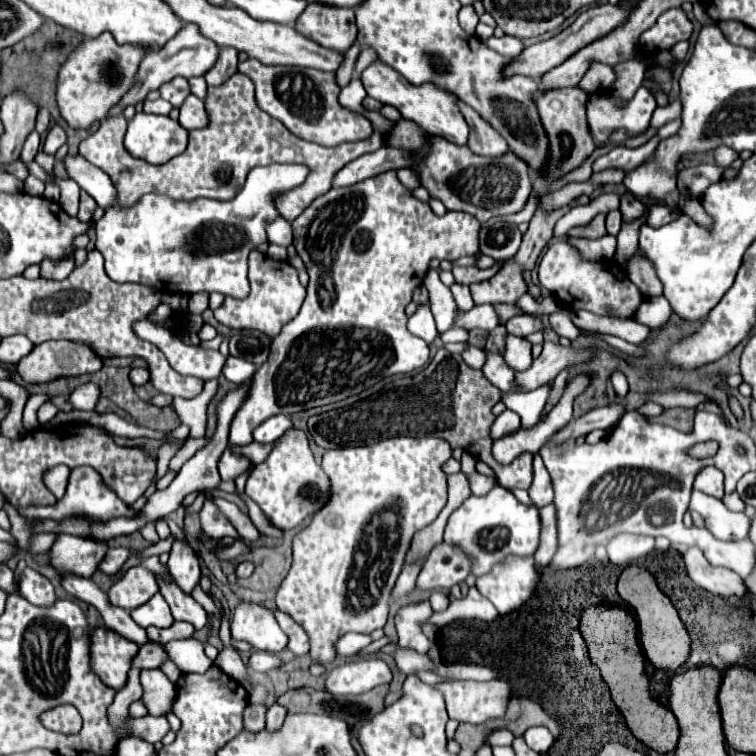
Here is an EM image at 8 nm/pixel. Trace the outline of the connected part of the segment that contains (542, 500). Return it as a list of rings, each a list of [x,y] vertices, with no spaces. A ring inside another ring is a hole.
[[[534,454],[534,482],[532,482],[532,490],[528,490],[528,494],[538,508],[548,506],[554,500],[552,478],[550,478],[548,470],[544,468],[544,462],[538,454]]]

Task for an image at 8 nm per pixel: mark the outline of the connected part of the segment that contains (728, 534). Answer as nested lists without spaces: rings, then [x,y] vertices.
[[[692,492],[690,500],[690,510],[698,512],[706,520],[706,528],[718,538],[718,540],[744,540],[748,538],[750,532],[750,520],[746,514],[736,514],[730,512],[722,500],[702,494],[702,492]]]

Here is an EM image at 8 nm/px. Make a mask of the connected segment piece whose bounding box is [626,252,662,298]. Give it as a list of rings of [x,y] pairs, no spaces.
[[[638,252],[630,262],[628,262],[628,278],[638,286],[638,290],[650,298],[650,296],[660,296],[662,294],[662,282],[658,280],[652,262]]]

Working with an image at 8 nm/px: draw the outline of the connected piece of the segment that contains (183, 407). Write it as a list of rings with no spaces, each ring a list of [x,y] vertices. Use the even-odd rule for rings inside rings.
[[[206,392],[192,398],[192,400],[182,400],[182,398],[174,398],[172,400],[172,408],[176,410],[178,418],[190,426],[190,436],[192,438],[200,438],[204,436],[204,426],[206,426],[206,410],[208,404],[212,402],[212,396],[208,396]]]

